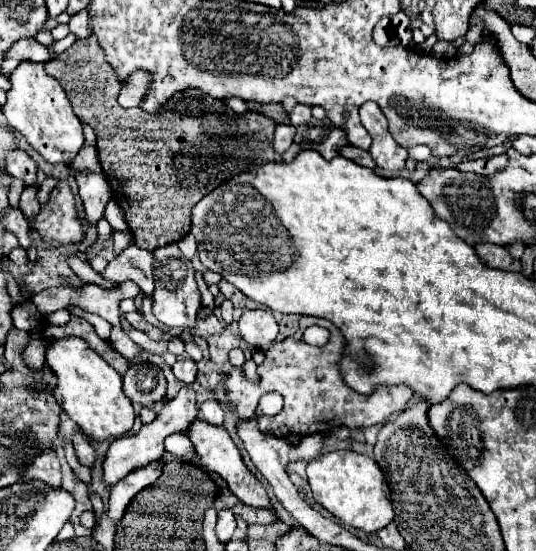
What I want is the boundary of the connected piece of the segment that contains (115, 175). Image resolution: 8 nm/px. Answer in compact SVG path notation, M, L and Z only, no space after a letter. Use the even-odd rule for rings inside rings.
M97 38L77 40L71 48L59 54L55 60L47 62L47 72L57 78L73 104L75 116L89 124L97 136L97 152L103 166L103 172L111 184L113 200L125 212L125 220L131 228L135 246L143 250L155 250L159 246L181 240L191 230L191 208L215 190L219 184L231 180L241 172L255 170L263 162L275 158L273 150L273 132L275 120L259 112L233 112L223 100L211 98L201 90L185 90L175 94L163 114L147 114L139 110L125 110L117 104L119 82L115 70L105 62L103 50L97 44Z

